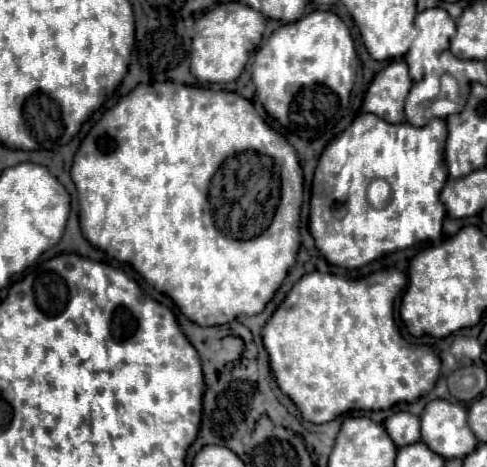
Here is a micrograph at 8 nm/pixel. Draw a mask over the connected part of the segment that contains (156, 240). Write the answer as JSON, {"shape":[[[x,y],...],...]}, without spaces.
{"shape":[[[173,81],[139,84],[129,95],[121,97],[117,105],[111,107],[101,117],[99,123],[95,123],[95,127],[81,141],[81,147],[77,151],[77,165],[73,159],[71,177],[73,177],[73,181],[77,179],[79,205],[83,209],[81,231],[93,247],[105,251],[109,257],[113,257],[119,262],[131,265],[149,285],[153,285],[157,291],[169,295],[175,301],[175,305],[181,309],[181,313],[197,325],[225,325],[225,323],[231,323],[233,319],[237,319],[239,315],[257,315],[265,309],[265,305],[273,299],[275,291],[285,281],[287,271],[295,265],[295,257],[297,257],[301,245],[299,219],[303,200],[302,169],[295,149],[289,145],[287,139],[285,139],[285,143],[281,143],[283,139],[285,137],[281,133],[273,131],[257,115],[257,111],[253,109],[253,103],[243,99],[237,93],[201,89],[201,87],[173,83]]]}

